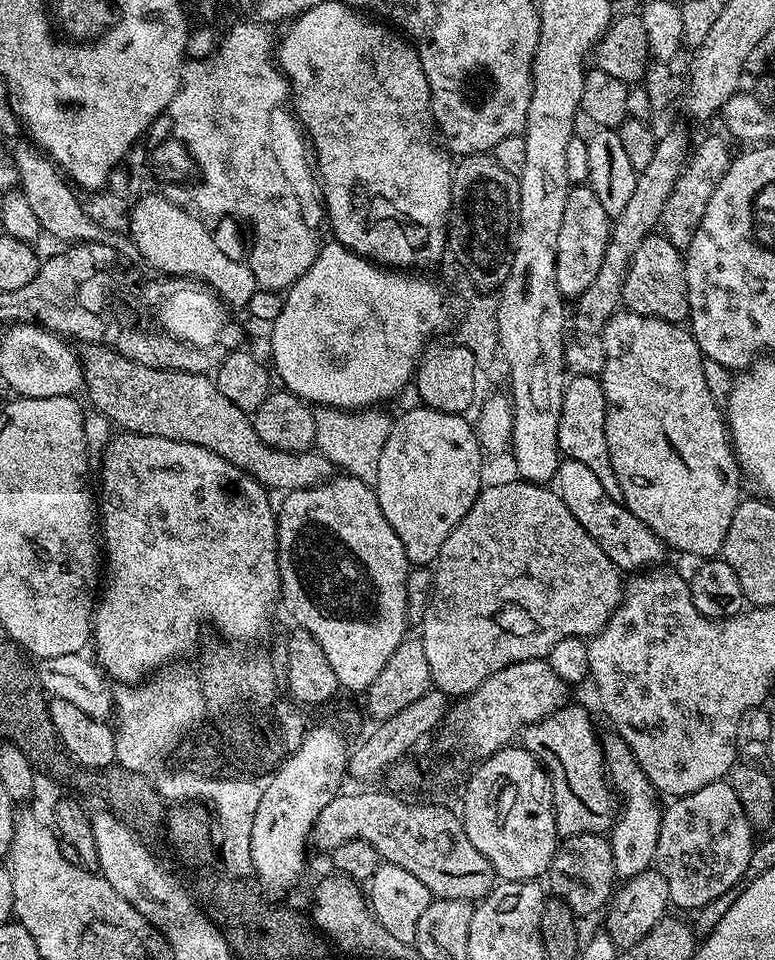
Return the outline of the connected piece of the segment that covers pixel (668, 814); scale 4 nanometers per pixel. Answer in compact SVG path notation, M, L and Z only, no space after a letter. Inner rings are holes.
M724 780L711 783L694 794L675 797L669 804L671 805L663 809L660 817L654 864L666 879L671 905L695 912L720 894L731 891L739 883L756 842L756 838L752 836L754 829L738 802L736 792Z

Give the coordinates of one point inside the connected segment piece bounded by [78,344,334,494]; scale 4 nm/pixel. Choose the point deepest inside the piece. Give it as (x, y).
(184, 406)

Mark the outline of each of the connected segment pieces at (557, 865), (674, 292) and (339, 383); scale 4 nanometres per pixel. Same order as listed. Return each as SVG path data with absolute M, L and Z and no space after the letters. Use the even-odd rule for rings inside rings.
M599 832L563 837L546 873L546 884L551 895L566 902L566 906L570 906L570 910L580 918L591 912L599 913L607 905L617 880L611 839Z
M653 234L643 240L642 248L636 251L632 264L628 267L626 282L623 283L623 307L644 317L662 318L672 323L683 323L689 312L689 294L686 290L686 272L683 253L680 253L662 234Z
M335 242L321 243L318 258L283 293L278 318L270 322L272 364L285 389L312 406L361 410L383 405L413 383L416 369L425 355L424 347L435 332L448 324L444 292L428 274L411 276L411 271L381 266L354 250Z

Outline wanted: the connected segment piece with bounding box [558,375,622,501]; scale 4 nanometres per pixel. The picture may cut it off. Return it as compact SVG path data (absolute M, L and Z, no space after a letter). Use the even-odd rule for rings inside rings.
M573 375L565 383L562 414L558 418L558 442L567 459L586 465L598 477L598 482L602 482L602 490L610 494L610 498L622 501L622 486L618 486L606 446L606 394L597 377Z

